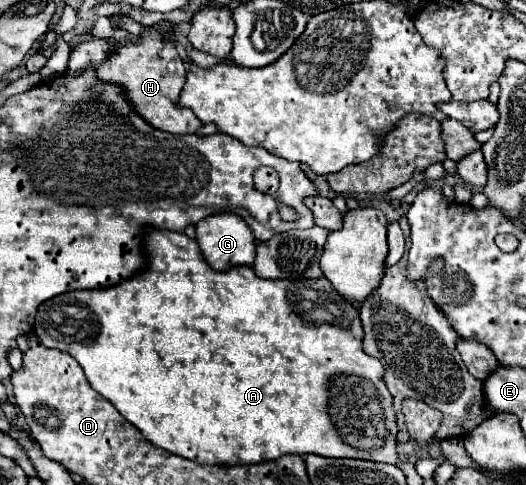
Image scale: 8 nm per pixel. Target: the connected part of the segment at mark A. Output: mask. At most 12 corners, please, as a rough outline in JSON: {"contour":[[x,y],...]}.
{"contour":[[144,270],[34,332],[200,464],[396,464],[358,308],[326,278]]}

